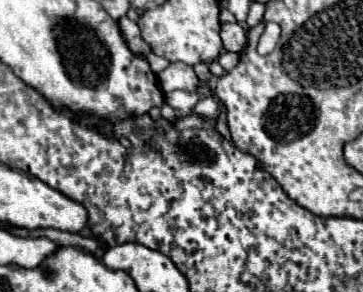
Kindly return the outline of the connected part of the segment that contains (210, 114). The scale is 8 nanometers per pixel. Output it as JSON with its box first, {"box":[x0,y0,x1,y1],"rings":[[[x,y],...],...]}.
{"box":[194,97,220,119],"rings":[[[208,97],[208,99],[204,99],[204,101],[198,101],[194,113],[200,115],[200,117],[204,117],[204,119],[218,119],[220,107],[218,107],[218,103],[216,103],[212,97]]]}

